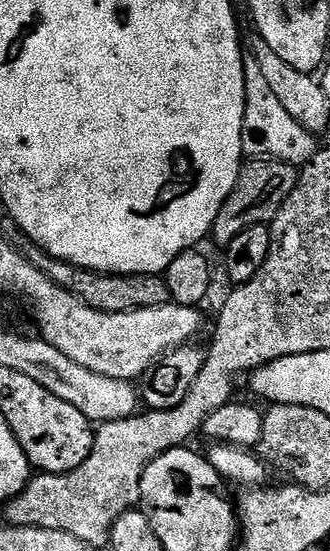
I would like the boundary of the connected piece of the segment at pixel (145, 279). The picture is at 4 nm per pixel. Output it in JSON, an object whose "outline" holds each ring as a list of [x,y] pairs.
{"outline":[[[30,249],[27,257],[30,262],[42,270],[55,284],[83,300],[91,308],[118,314],[132,310],[154,310],[160,306],[170,305],[169,289],[164,277],[159,274],[97,274],[93,270],[81,270],[70,262],[61,262],[52,258],[44,250]]]}

